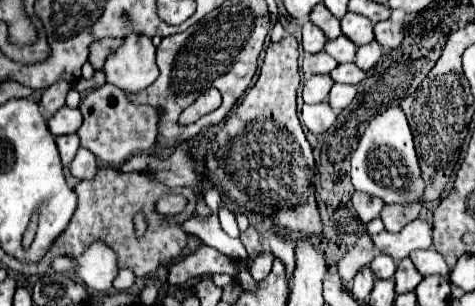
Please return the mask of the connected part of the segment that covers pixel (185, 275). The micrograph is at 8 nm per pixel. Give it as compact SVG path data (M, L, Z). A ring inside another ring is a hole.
M199 247L193 255L187 255L185 259L179 259L179 263L171 265L169 271L169 283L171 285L183 285L191 279L213 275L213 273L227 273L231 277L237 275L237 263L229 259L227 255L219 253L213 247Z

